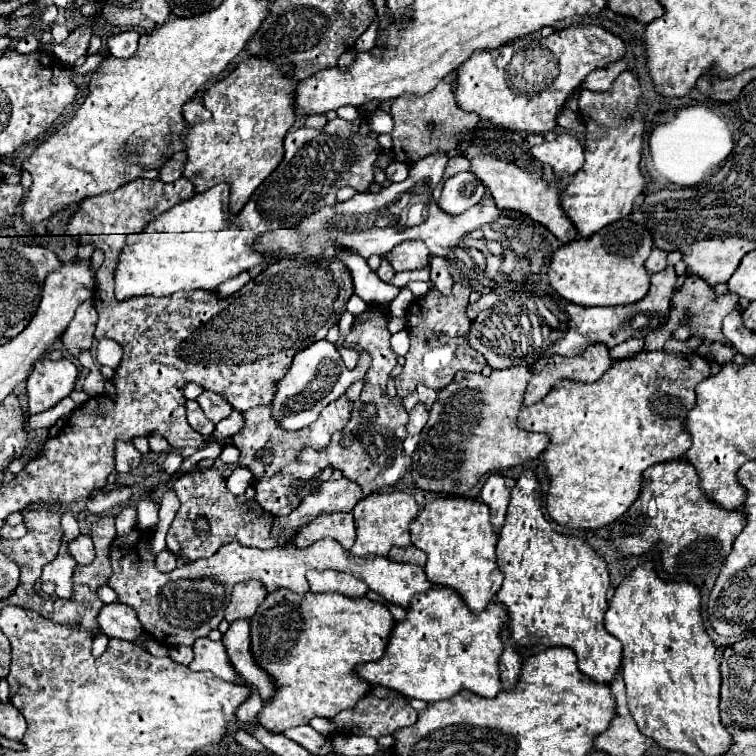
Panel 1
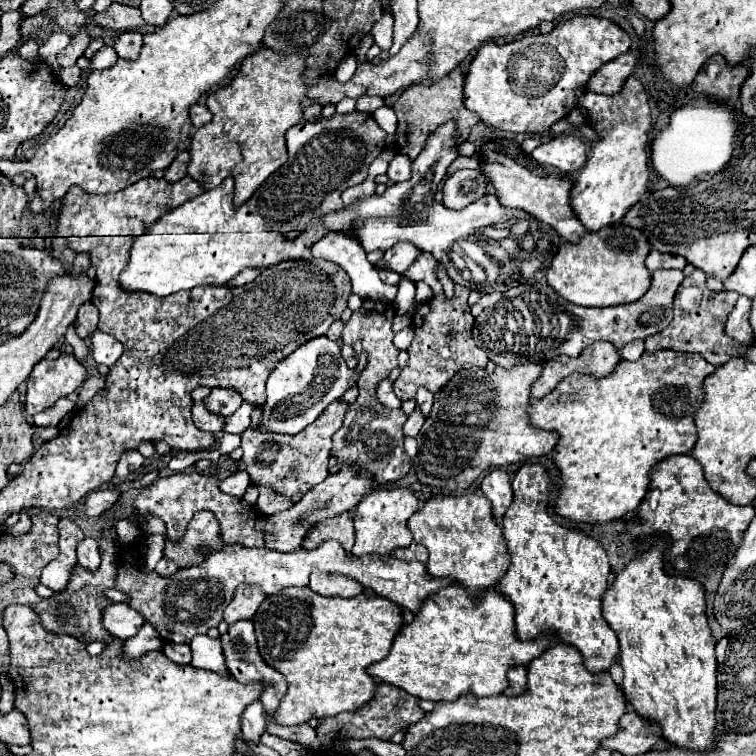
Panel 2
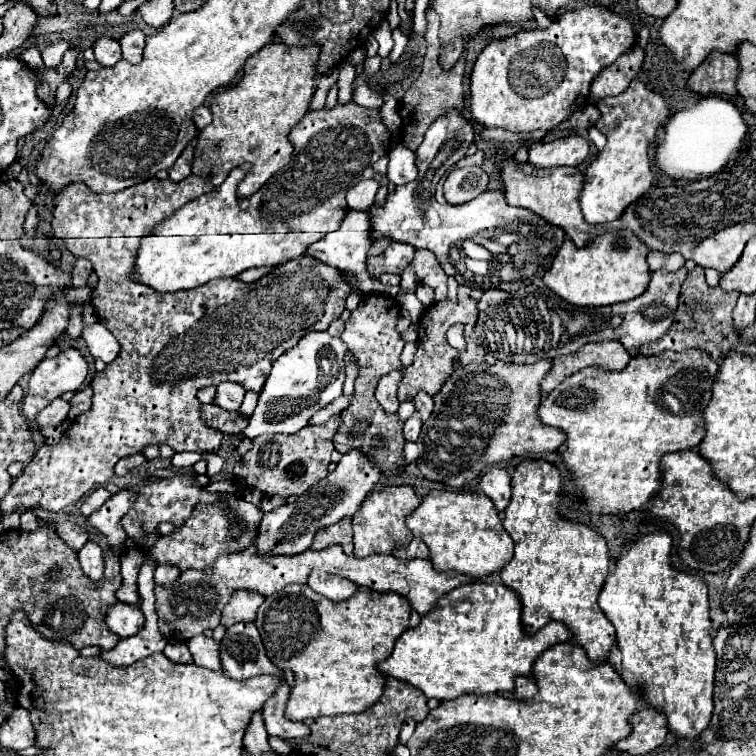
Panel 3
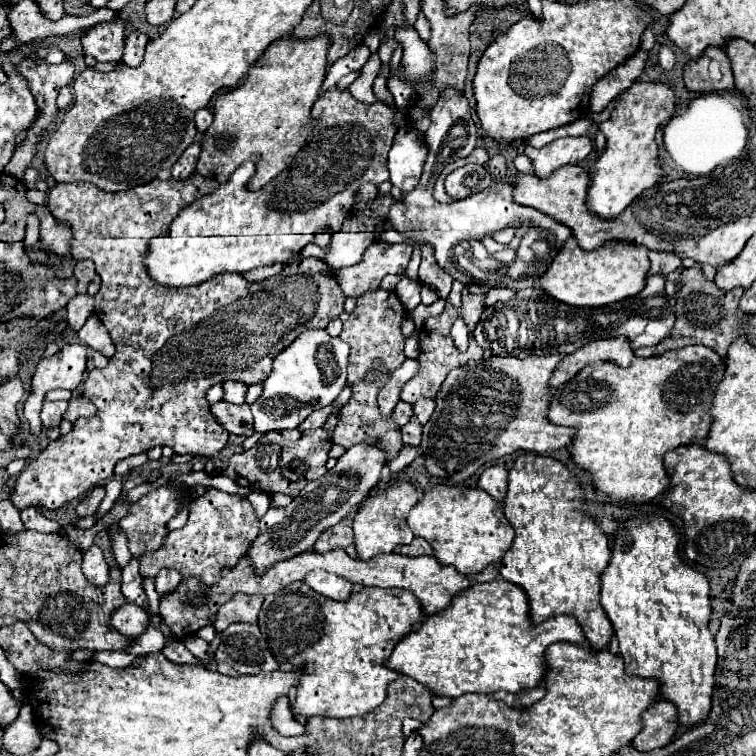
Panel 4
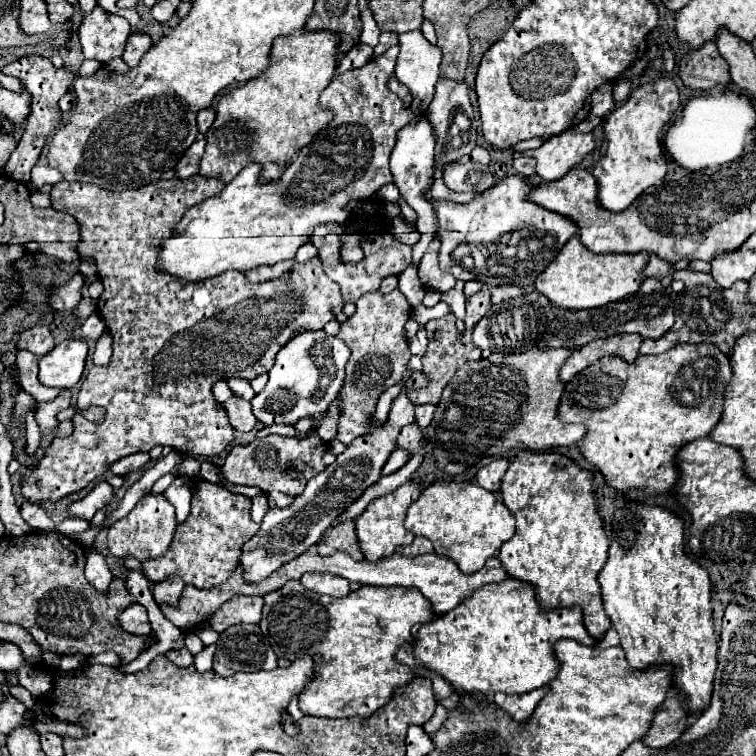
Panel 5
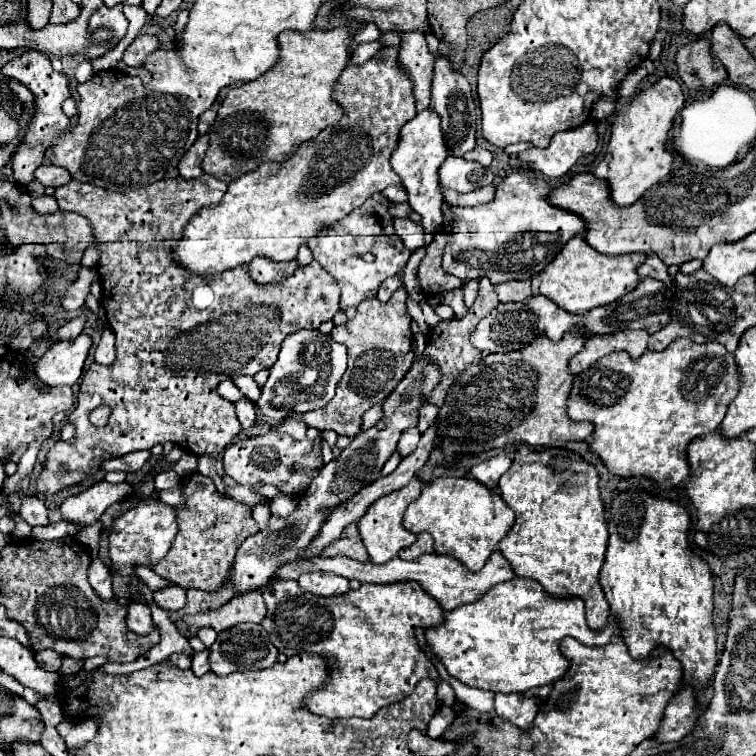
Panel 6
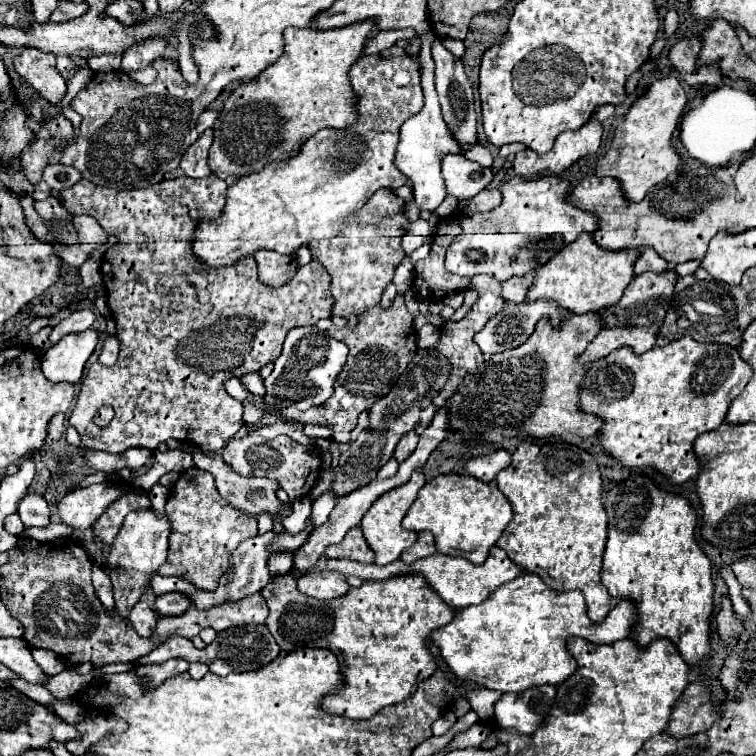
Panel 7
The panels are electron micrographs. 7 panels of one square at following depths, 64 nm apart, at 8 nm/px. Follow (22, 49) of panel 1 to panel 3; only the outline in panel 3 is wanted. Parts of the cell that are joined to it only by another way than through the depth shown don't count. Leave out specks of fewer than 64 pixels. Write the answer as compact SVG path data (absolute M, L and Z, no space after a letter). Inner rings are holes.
M30 46L26 50L20 52L20 58L30 66L30 68L40 68L44 62L42 62L42 56L40 56L40 50L36 46Z

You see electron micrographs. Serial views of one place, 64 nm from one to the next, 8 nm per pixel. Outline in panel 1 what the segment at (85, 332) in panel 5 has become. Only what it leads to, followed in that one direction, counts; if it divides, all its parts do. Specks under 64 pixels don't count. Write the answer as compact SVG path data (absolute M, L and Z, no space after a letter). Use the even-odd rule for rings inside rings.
M100 338L100 340L96 342L94 356L96 356L98 364L106 364L106 366L110 366L110 368L116 368L116 366L120 364L120 358L122 358L122 346L120 346L116 340Z

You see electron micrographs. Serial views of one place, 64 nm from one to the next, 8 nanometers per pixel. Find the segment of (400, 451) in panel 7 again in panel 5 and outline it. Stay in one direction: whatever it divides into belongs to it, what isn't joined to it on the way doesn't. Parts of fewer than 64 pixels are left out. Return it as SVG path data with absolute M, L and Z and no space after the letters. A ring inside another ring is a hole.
M408 424L402 428L402 432L398 436L398 446L412 454L412 452L418 452L420 440L422 440L422 430L416 428L416 424Z

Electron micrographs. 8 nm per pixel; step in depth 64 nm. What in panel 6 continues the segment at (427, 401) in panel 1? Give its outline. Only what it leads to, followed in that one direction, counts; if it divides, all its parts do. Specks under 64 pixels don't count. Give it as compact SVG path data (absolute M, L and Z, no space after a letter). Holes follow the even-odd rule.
M424 404L422 408L420 408L420 422L418 422L418 430L420 432L424 432L428 426L432 426L434 422L436 422L436 414L438 414L438 406L434 406L434 404Z

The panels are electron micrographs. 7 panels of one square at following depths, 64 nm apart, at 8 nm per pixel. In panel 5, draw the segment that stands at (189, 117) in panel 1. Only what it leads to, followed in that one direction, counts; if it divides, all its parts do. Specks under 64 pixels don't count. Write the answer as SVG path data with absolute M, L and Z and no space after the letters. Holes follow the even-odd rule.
M206 108L200 110L198 112L198 130L200 130L200 134L206 134L206 130L212 126L212 122L214 122L214 110L212 108Z

